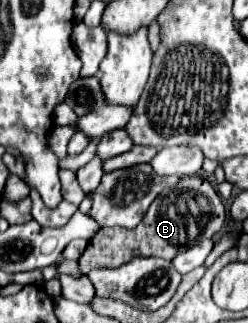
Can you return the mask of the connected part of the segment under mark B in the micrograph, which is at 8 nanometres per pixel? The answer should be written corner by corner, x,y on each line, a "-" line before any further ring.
185,176
173,188
165,188
147,210
143,222
129,230
121,226
113,228
99,228
95,238
87,244
79,260
79,268
83,275
87,275
93,268
119,268
127,264
135,256
157,256
171,260
179,250
185,246
201,240
213,238
225,224
225,206
215,190
215,186
201,176

